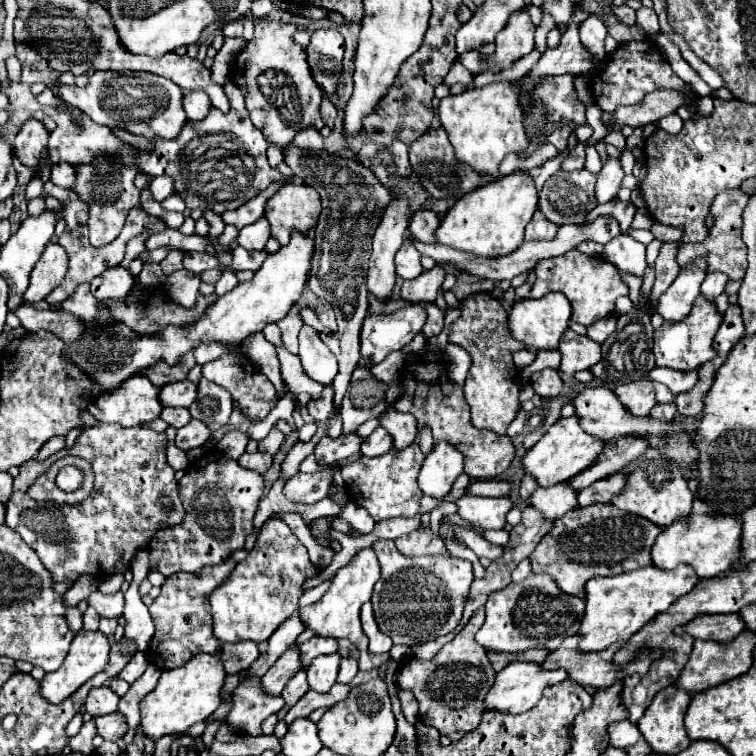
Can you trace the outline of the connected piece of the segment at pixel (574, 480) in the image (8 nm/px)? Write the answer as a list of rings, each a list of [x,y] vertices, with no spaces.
[[[634,434],[610,440],[604,444],[604,450],[594,460],[594,464],[590,464],[586,470],[582,470],[576,476],[572,476],[570,480],[566,480],[566,484],[572,486],[576,492],[582,488],[588,488],[602,476],[608,476],[610,472],[626,468],[630,462],[640,458],[648,448],[650,448],[650,444],[642,436],[634,436]]]

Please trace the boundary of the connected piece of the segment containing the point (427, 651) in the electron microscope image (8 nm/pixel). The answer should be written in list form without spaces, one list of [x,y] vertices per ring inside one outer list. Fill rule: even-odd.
[[[450,632],[450,634],[442,636],[442,638],[438,638],[438,640],[432,640],[432,642],[426,642],[426,644],[418,644],[418,646],[412,648],[412,652],[414,652],[418,658],[430,660],[430,658],[432,658],[446,642],[450,642],[454,636],[456,636],[456,632]]]

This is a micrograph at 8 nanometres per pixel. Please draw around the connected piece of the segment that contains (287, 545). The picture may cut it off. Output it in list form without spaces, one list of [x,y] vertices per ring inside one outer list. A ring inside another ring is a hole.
[[[268,520],[246,560],[236,564],[228,582],[210,594],[214,636],[222,642],[252,640],[258,644],[268,640],[272,632],[294,614],[304,594],[304,582],[316,574],[318,568],[308,560],[306,546],[294,536],[290,526],[282,520]]]

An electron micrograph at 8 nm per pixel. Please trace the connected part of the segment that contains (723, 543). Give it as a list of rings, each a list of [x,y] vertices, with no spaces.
[[[694,516],[678,518],[670,526],[666,526],[654,546],[652,546],[652,566],[662,570],[674,570],[678,564],[688,564],[694,568],[696,576],[712,578],[720,572],[726,572],[730,560],[738,556],[738,540],[742,532],[742,522],[730,520],[730,516]]]

